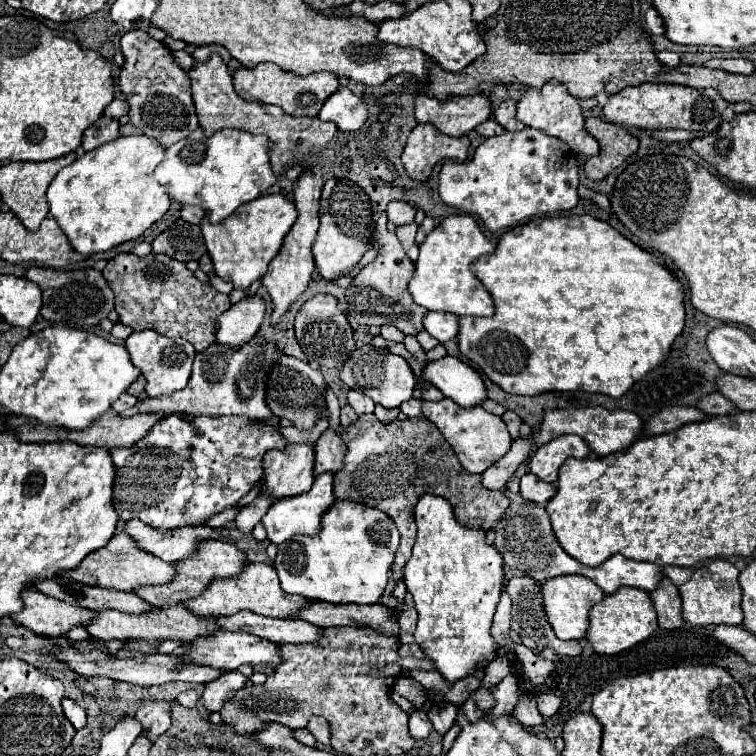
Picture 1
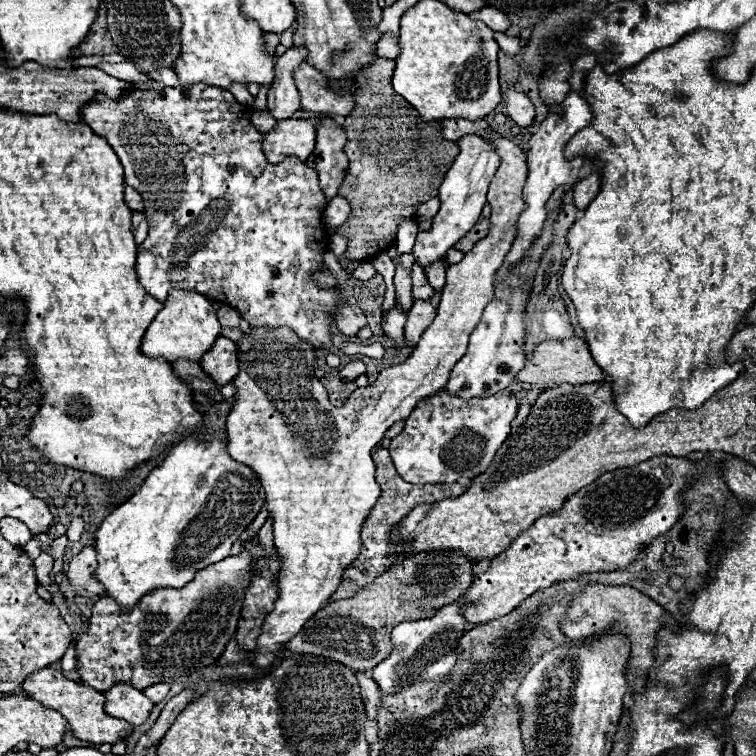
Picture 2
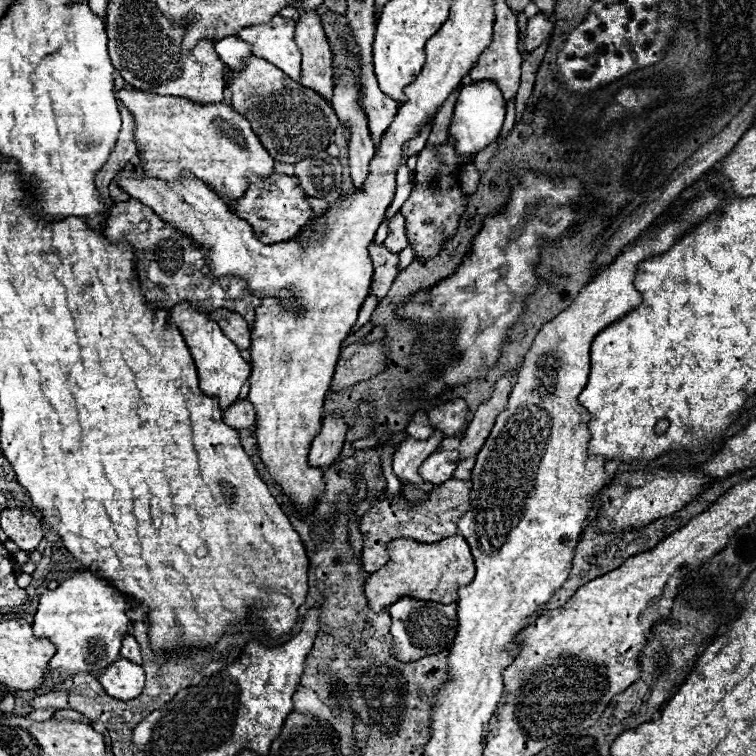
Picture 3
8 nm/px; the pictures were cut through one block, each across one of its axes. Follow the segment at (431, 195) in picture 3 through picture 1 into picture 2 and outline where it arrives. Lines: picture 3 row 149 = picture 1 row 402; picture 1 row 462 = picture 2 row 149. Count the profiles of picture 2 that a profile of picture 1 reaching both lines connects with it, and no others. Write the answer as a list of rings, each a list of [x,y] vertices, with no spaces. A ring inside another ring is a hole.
[[[468,134],[458,140],[460,154],[456,156],[452,168],[444,176],[444,182],[440,186],[440,212],[434,216],[434,226],[428,232],[418,232],[416,244],[412,254],[416,256],[416,262],[420,266],[428,266],[440,258],[446,256],[446,252],[476,224],[484,204],[486,204],[486,192],[488,186],[496,174],[496,168],[500,164],[500,158],[494,152],[494,146],[490,140],[484,140],[476,134]]]

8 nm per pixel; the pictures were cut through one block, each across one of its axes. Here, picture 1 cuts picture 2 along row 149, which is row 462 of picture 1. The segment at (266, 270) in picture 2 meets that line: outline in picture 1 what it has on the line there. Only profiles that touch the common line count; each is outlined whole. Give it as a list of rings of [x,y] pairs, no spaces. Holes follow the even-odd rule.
[[[168,416],[160,420],[160,424],[152,426],[152,432],[132,444],[132,448],[112,450],[112,462],[116,468],[114,476],[114,508],[120,520],[138,518],[148,526],[158,530],[182,528],[182,526],[202,526],[214,514],[220,514],[226,508],[238,504],[252,486],[262,478],[262,456],[276,448],[284,448],[288,442],[280,438],[278,428],[256,424],[244,416],[198,416],[190,422],[182,420],[182,416]]]

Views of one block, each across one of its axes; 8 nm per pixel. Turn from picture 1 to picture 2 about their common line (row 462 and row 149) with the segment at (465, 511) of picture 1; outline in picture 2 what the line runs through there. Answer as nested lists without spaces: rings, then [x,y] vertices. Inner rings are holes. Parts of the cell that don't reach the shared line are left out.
[[[378,58],[356,78],[360,88],[354,92],[356,106],[342,126],[348,140],[344,152],[350,164],[338,194],[350,202],[352,210],[348,220],[336,230],[328,230],[328,234],[340,234],[348,240],[344,258],[352,262],[366,262],[394,244],[402,220],[414,220],[418,206],[438,196],[444,174],[460,150],[456,142],[444,140],[438,120],[424,122],[392,90],[394,68],[394,60]]]

